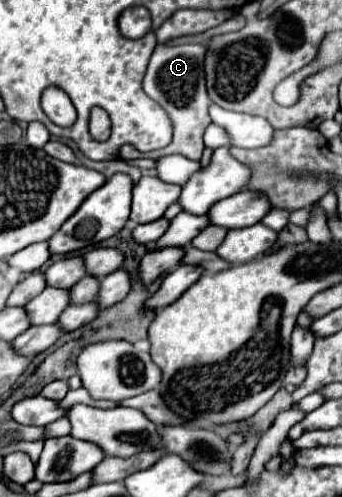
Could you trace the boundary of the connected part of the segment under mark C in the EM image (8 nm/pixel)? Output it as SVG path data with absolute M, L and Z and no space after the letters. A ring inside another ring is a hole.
M157 44L155 46L147 74L143 78L143 90L151 100L155 100L169 114L169 120L173 124L173 142L161 150L151 152L151 158L181 154L195 162L201 160L201 152L205 148L203 132L211 122L209 96L205 90L205 74L203 74L203 56L205 56L205 46L201 44L181 44L181 46Z

